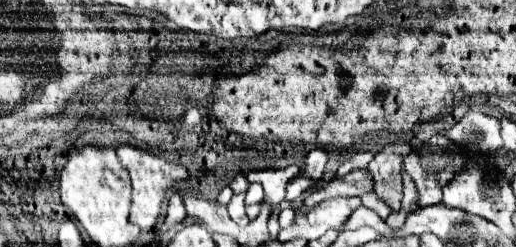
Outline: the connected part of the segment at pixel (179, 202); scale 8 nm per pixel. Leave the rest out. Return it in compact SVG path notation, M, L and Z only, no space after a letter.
M175 193L169 199L169 207L167 207L167 215L165 215L165 225L167 227L173 227L173 225L181 223L185 217L187 217L187 211L183 207L183 199L181 199L179 193Z

